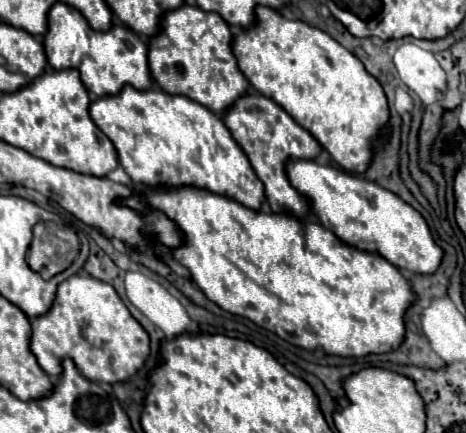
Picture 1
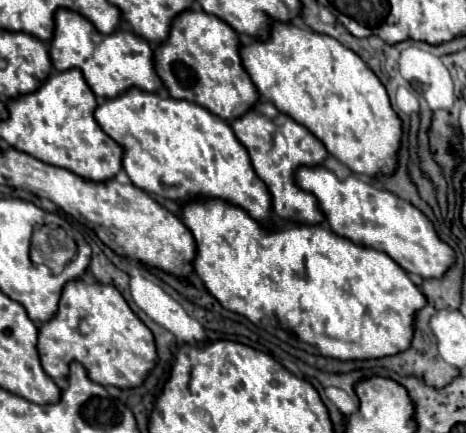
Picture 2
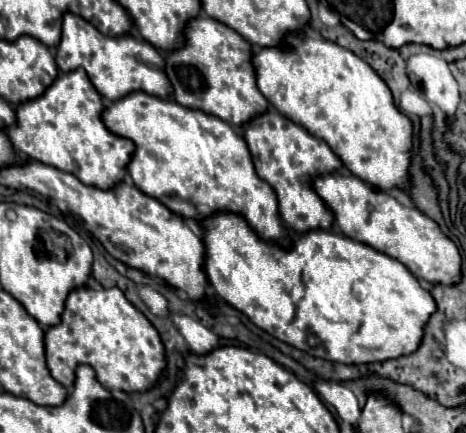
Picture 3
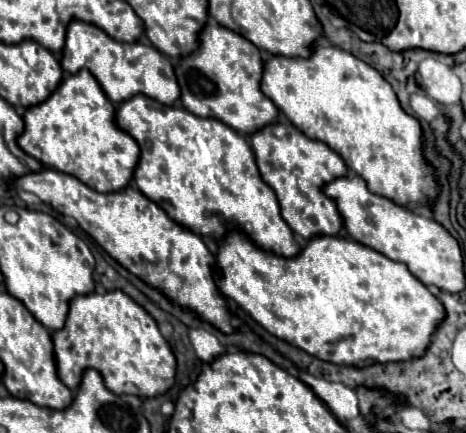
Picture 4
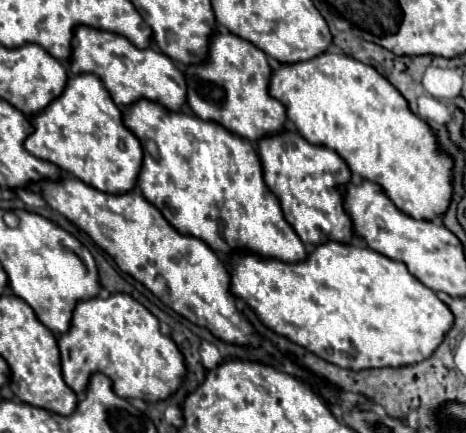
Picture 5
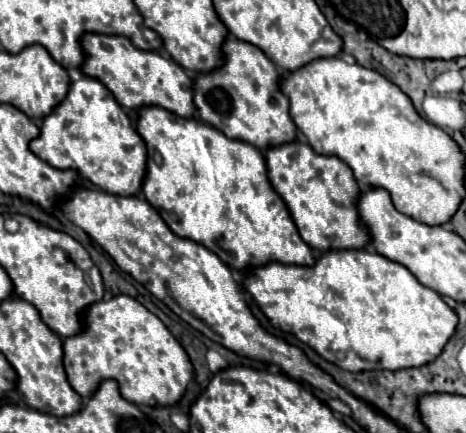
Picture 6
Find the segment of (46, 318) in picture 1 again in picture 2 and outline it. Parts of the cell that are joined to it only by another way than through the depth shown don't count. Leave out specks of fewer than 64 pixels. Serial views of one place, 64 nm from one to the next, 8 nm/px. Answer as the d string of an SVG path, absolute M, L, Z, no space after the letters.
M86 278L70 280L66 282L60 302L58 302L58 312L48 320L38 326L38 354L42 368L46 370L48 376L56 380L64 380L68 374L68 364L72 360L80 362L88 378L102 384L102 386L116 386L116 388L132 388L142 384L146 374L152 370L154 360L156 360L156 346L154 346L154 336L152 332L144 326L144 322L130 310L122 294L108 284L92 282Z

